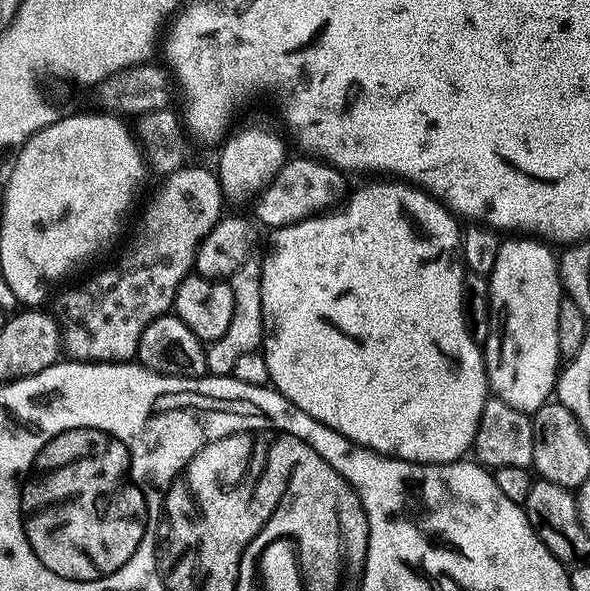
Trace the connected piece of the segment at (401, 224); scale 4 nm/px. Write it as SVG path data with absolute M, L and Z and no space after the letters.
M403 180L384 181L388 182L372 182L369 186L358 187L357 190L349 196L348 203L346 203L341 210L333 209L331 212L320 212L313 217L302 219L301 222L279 227L279 229L273 233L276 235L273 236L272 243L270 243L269 246L267 243L266 253L263 255L264 267L262 268L262 316L264 317L262 353L266 360L268 380L287 402L294 404L302 412L306 412L306 416L310 416L314 420L326 424L326 428L330 428L342 436L346 436L349 440L356 443L357 446L365 446L371 450L377 450L379 454L383 454L389 458L401 458L407 462L458 462L467 455L464 454L467 450L469 453L469 451L473 449L476 433L478 432L478 424L482 416L482 408L486 404L486 400L490 397L488 373L484 367L484 352L481 343L474 341L470 336L468 325L464 319L464 276L466 267L460 253L462 226L461 223L456 223L456 221L458 221L457 215L449 210L448 207L431 192Z

